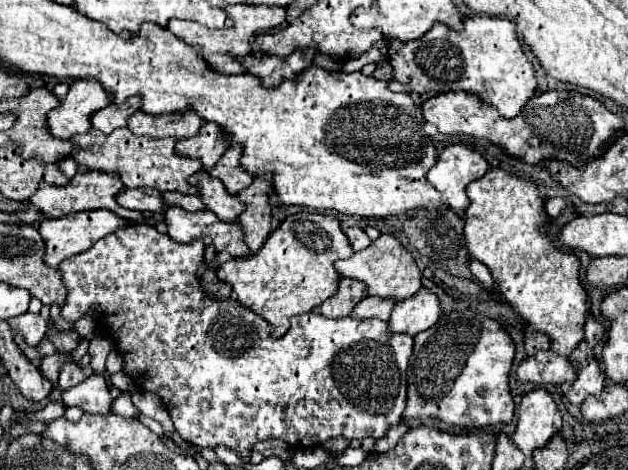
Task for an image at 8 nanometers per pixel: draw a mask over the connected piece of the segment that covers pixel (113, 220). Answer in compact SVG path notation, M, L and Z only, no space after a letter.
M100 208L100 210L88 210L88 212L76 212L76 214L68 214L68 216L60 216L60 218L52 218L52 220L44 220L40 224L40 234L44 236L46 242L46 256L44 262L48 266L58 266L60 262L88 250L96 240L108 236L110 232L116 232L120 228L126 228L130 222L120 218L118 214L114 214L112 210Z

